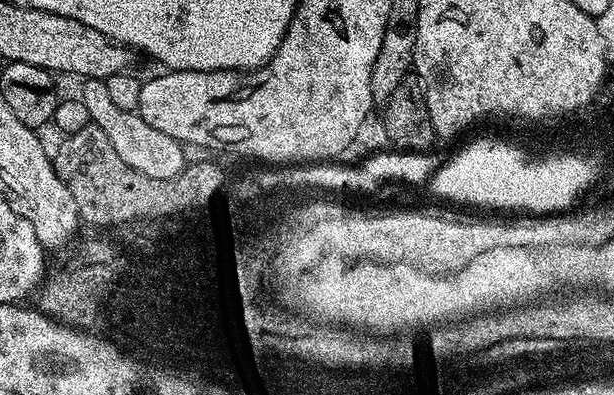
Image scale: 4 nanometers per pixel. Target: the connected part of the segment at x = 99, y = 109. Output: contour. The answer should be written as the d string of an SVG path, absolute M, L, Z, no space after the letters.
M87 79L82 82L82 85L81 98L89 109L90 124L101 127L101 131L109 135L109 143L113 143L113 149L119 149L119 153L123 154L127 161L136 168L143 169L145 173L155 174L156 177L169 177L185 168L182 144L165 135L165 131L157 131L157 127L149 127L149 123L145 123L145 119L138 112L126 113L121 111L121 107L116 107L107 90L106 81Z

